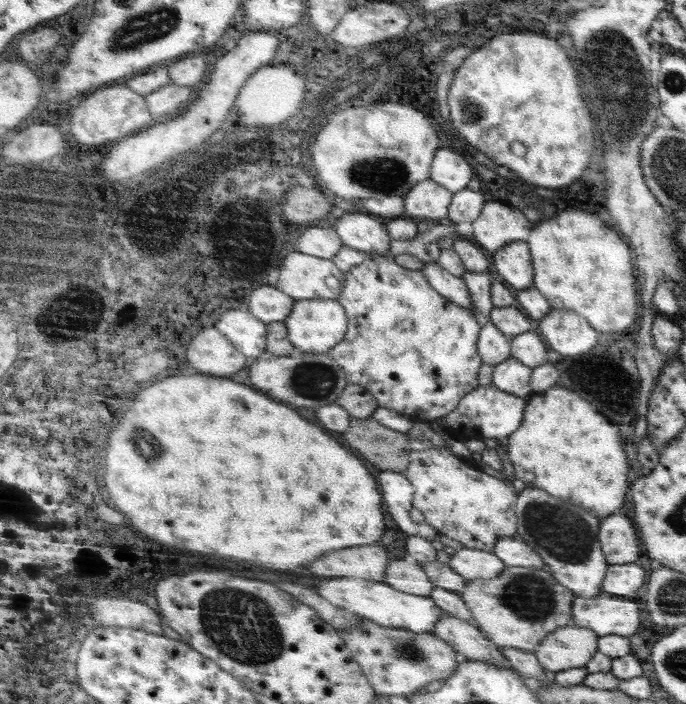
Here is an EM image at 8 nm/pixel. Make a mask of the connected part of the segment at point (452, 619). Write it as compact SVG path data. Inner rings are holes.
M441 612L433 630L435 636L443 638L447 644L453 646L453 650L461 656L459 662L467 658L481 662L499 662L503 658L499 650L481 634L481 630L475 624L469 624L453 614Z

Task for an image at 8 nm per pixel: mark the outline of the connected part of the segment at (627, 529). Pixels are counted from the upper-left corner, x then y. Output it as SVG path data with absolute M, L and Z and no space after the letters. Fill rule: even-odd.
M611 514L599 520L597 542L609 566L633 564L639 556L637 538L631 522L623 514Z

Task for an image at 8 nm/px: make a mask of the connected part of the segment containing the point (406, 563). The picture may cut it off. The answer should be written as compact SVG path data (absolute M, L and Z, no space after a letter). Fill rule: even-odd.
M411 558L389 560L385 582L405 594L415 594L421 598L427 598L433 588L433 584L427 580L423 572L423 566L419 562L413 562Z

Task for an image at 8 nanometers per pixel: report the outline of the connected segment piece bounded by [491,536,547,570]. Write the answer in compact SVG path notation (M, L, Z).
M517 536L499 538L491 554L495 554L503 562L503 566L527 566L527 568L539 568L539 570L547 568L539 558L539 554L535 554L535 550L531 550L531 546L527 546Z

